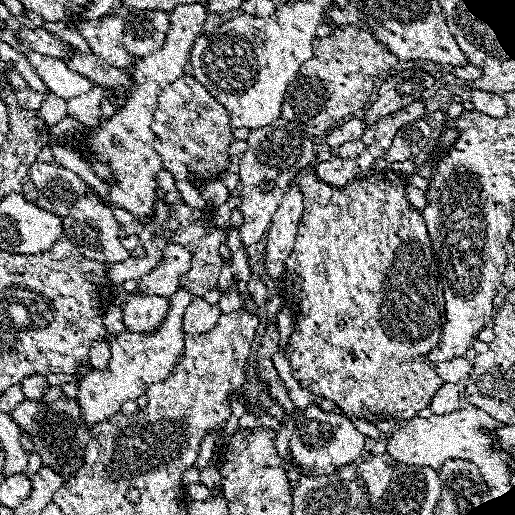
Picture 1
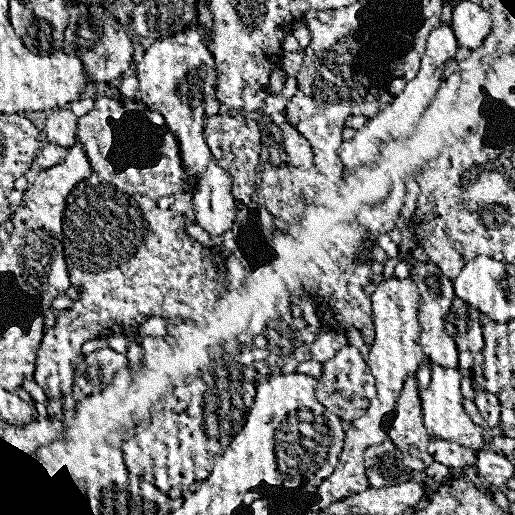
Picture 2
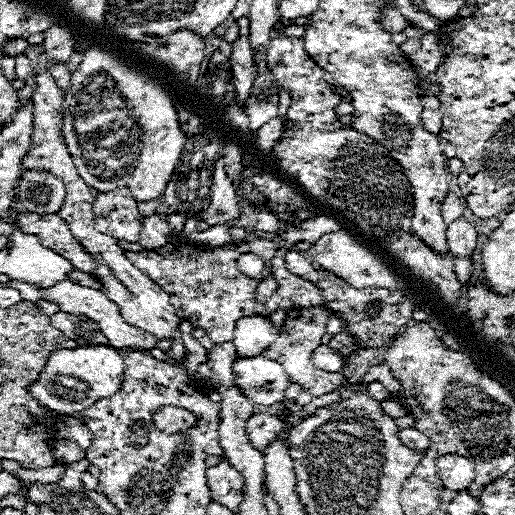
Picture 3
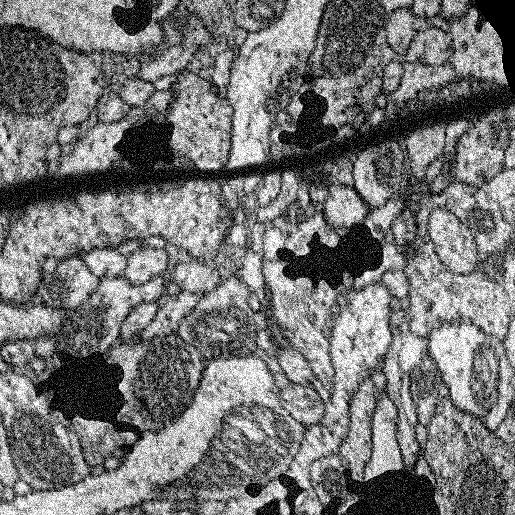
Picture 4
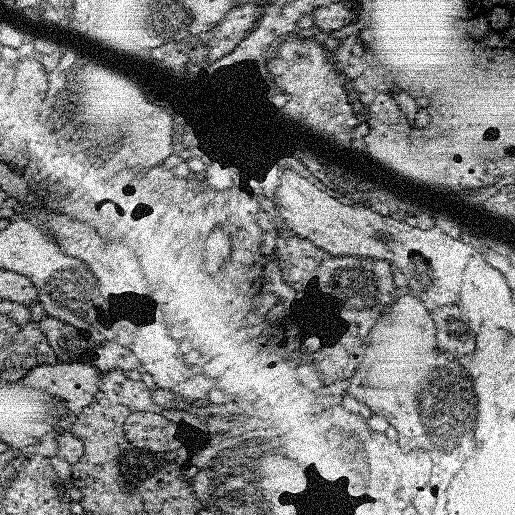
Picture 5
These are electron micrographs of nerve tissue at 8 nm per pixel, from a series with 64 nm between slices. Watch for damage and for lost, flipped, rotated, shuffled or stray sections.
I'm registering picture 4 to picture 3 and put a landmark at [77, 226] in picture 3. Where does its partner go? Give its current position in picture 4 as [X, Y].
[339, 436]

